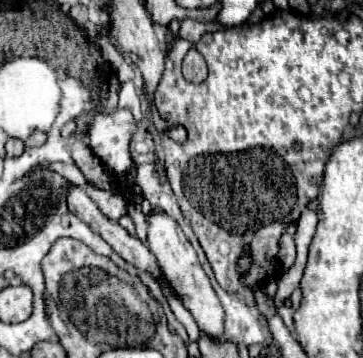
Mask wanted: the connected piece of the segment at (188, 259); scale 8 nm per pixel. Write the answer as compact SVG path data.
M151 210L147 216L147 246L157 256L159 266L163 266L165 278L171 282L171 286L175 286L175 290L179 290L179 294L183 294L181 302L197 320L199 330L211 334L213 338L219 338L223 332L223 318L225 318L219 298L217 298L215 290L211 288L207 274L199 266L197 254L195 254L191 242L187 240L187 236L183 234L181 226L163 210Z

